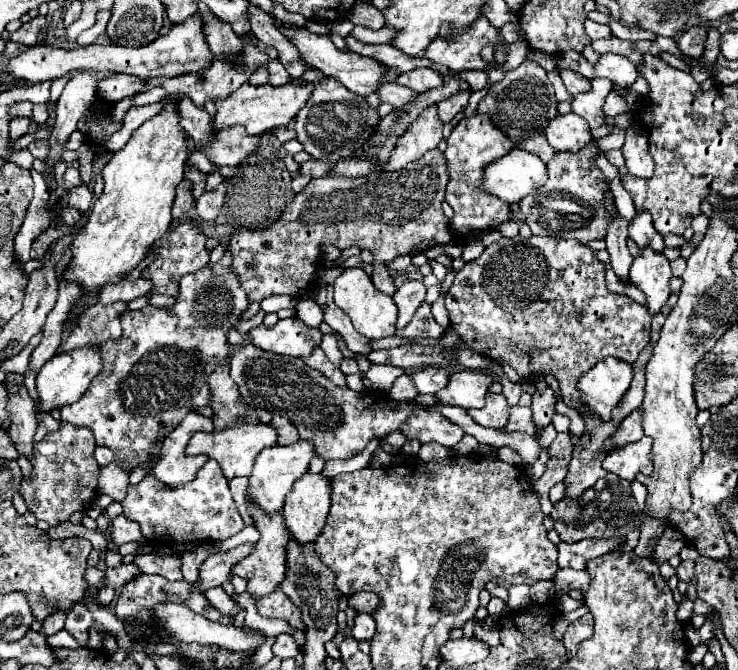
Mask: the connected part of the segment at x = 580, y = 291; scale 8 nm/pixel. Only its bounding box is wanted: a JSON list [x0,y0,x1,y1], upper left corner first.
[446,236,650,410]

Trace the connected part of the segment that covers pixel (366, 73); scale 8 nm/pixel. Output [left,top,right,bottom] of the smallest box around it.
[280,24,400,96]

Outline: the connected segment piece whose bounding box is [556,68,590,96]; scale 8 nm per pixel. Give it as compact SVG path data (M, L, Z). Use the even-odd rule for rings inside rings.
M556 68L556 70L558 70L558 74L560 74L560 78L562 78L568 94L574 96L574 94L580 94L580 92L588 90L588 86L590 86L590 80L588 80L588 78L580 76L580 74L572 72L572 70L562 70L562 68Z

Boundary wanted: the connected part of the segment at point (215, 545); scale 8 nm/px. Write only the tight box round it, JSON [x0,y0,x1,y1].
[208,525,260,552]

